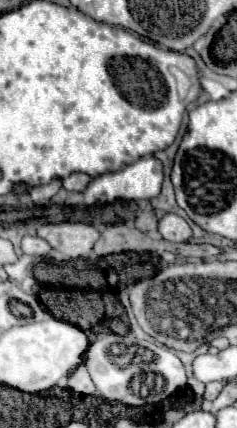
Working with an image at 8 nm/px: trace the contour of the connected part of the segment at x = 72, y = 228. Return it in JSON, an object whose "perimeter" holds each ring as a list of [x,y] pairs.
{"perimeter":[[[62,222],[40,226],[38,236],[70,258],[88,258],[96,240],[100,238],[100,232],[90,224]]]}

